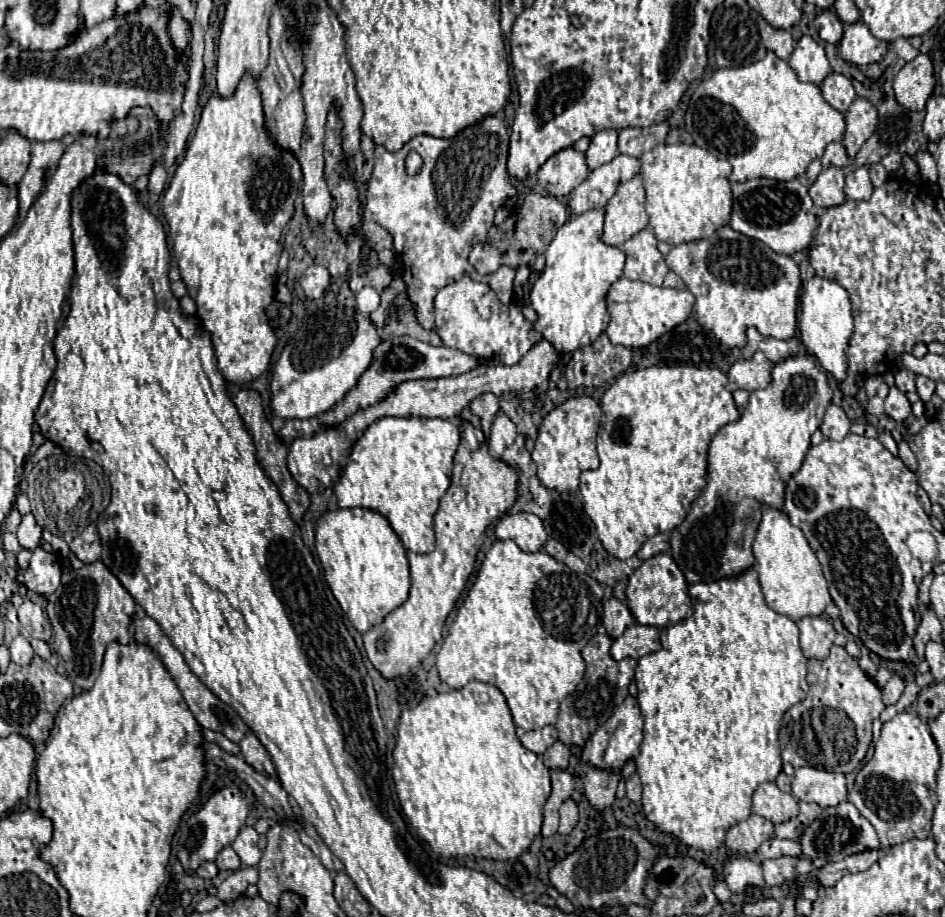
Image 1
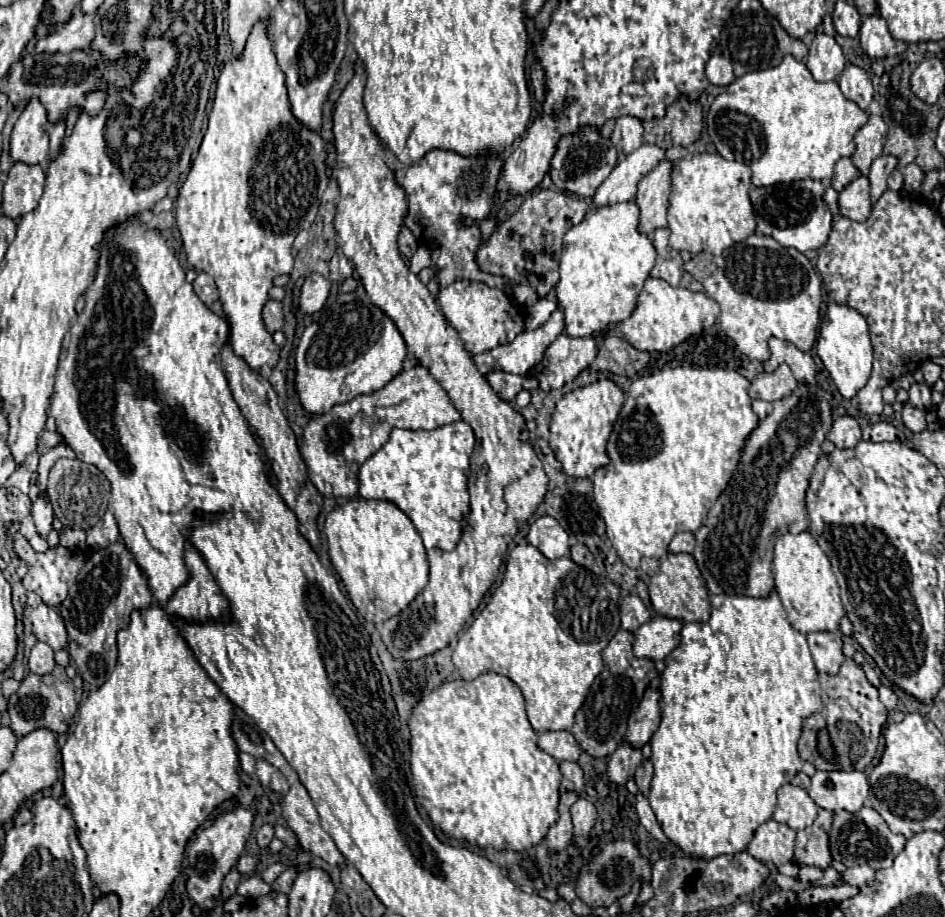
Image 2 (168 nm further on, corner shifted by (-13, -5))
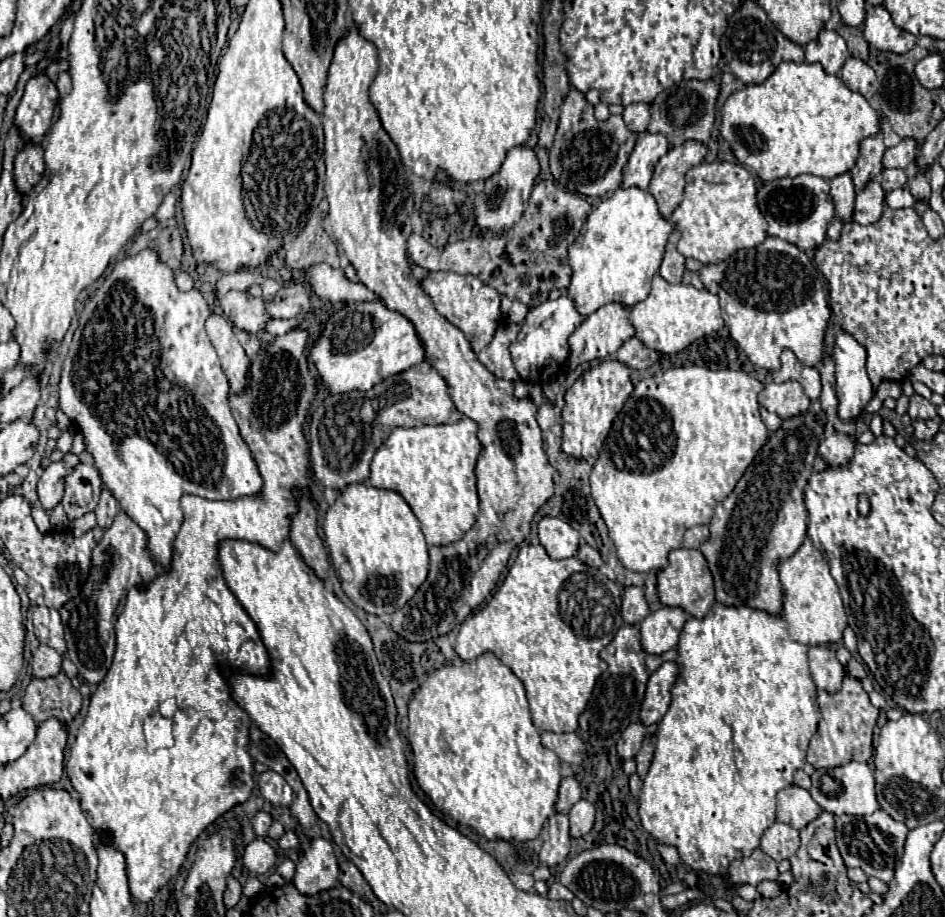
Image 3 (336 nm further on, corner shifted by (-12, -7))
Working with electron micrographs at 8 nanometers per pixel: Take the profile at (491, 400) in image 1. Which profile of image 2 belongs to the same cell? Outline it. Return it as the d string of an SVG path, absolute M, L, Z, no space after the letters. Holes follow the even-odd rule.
M493 370L487 374L487 380L489 384L493 386L493 390L503 398L503 400L509 400L513 402L517 392L523 390L523 376L515 376L515 374L509 374L509 372L501 372L501 370Z

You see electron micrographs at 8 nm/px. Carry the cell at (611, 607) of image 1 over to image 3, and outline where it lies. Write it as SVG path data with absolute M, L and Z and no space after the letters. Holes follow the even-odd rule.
M628 586L624 596L622 596L622 620L626 624L632 624L632 626L638 626L648 614L648 604L644 600L644 590L638 588L638 586Z

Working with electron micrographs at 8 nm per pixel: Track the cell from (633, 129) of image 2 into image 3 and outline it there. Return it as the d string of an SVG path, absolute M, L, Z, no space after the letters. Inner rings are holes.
M630 104L624 108L624 124L626 128L630 128L630 132L634 134L644 134L646 126L650 122L650 112L648 112L648 104Z

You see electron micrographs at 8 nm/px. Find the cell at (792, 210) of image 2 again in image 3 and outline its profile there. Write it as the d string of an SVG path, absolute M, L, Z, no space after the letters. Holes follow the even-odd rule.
M812 174L764 182L758 188L758 206L768 222L768 236L782 238L800 250L818 248L826 240L826 228L834 216L834 204L828 190L828 182Z

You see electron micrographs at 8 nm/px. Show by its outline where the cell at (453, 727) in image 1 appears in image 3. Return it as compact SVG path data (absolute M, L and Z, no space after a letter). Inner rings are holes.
M482 654L460 666L434 670L408 704L408 742L414 752L414 778L430 802L458 824L470 826L486 840L534 840L558 800L560 760L540 744L532 724L522 682L494 654Z

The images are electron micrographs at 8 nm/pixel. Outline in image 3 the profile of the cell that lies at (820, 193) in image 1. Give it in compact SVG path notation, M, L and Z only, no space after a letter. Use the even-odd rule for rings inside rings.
M878 182L866 184L864 190L856 194L856 204L854 204L854 214L852 220L858 224L872 224L880 218L884 210L884 190L880 188Z

